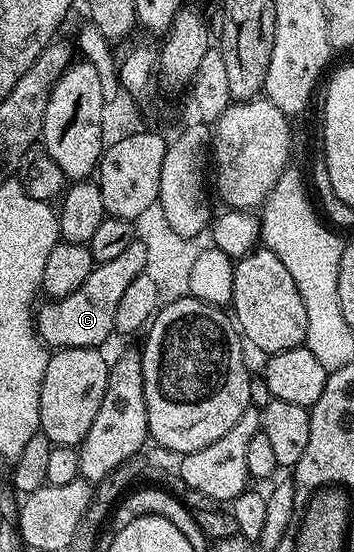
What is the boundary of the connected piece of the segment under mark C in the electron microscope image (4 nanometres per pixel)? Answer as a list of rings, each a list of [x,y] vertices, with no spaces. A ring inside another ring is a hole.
[[[137,240],[118,256],[118,260],[99,263],[93,269],[92,275],[70,296],[57,298],[55,301],[45,301],[45,306],[35,311],[34,321],[36,332],[41,342],[49,348],[93,348],[103,347],[108,337],[113,337],[116,328],[116,313],[118,300],[126,293],[126,288],[134,284],[134,280],[145,273],[147,252],[143,244]]]

